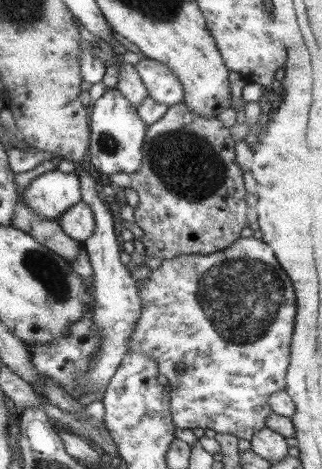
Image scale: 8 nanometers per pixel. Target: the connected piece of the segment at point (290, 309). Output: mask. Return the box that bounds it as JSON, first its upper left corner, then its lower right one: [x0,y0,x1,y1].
[130,237,297,440]

